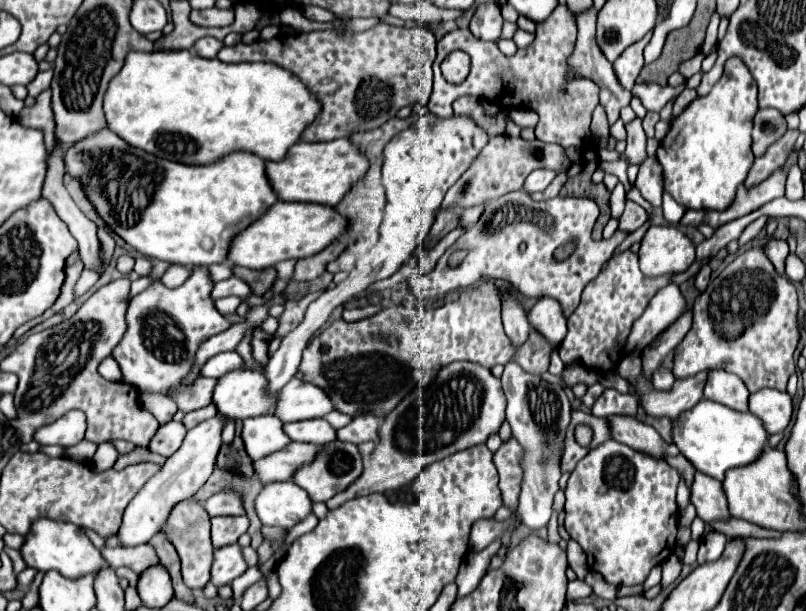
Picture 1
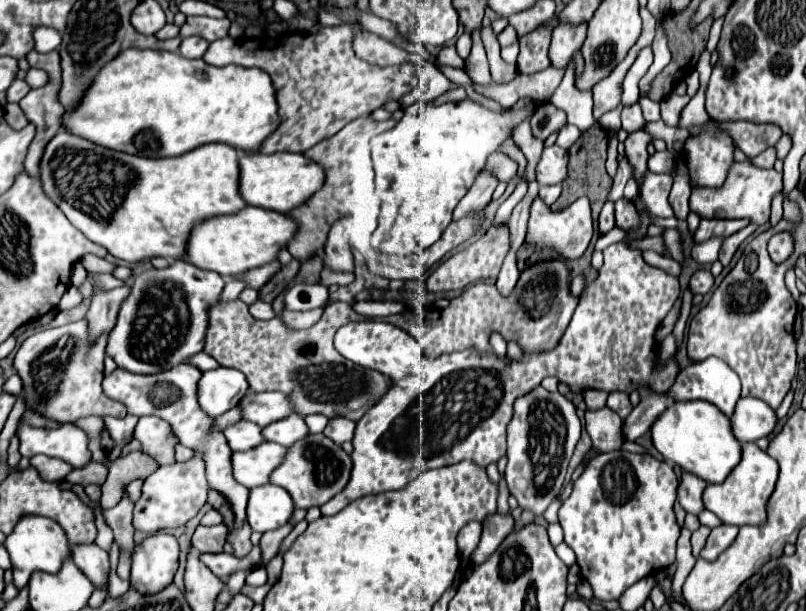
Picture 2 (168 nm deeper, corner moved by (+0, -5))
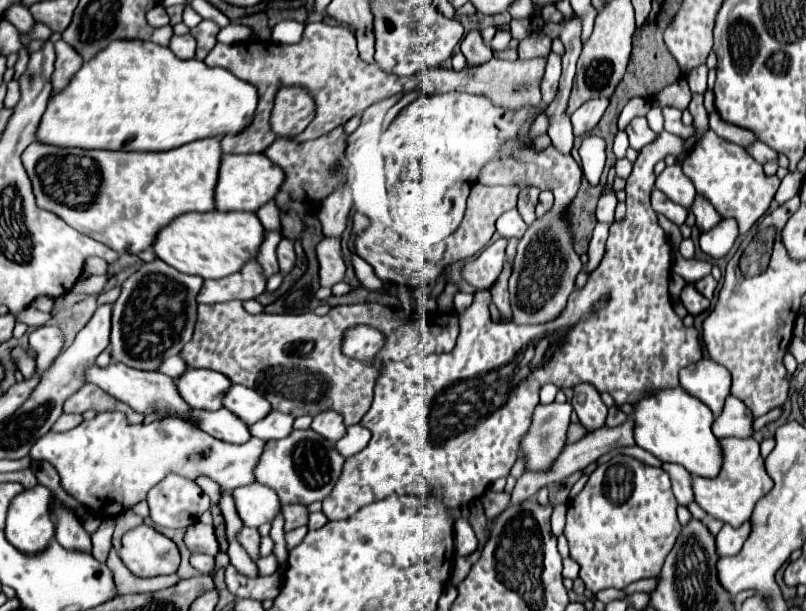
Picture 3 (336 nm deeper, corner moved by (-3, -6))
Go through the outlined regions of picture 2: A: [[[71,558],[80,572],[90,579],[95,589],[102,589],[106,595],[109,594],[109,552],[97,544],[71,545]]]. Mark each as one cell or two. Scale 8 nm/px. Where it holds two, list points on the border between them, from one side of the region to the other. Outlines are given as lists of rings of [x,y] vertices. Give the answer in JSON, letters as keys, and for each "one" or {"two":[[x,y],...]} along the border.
{"A":"one"}

